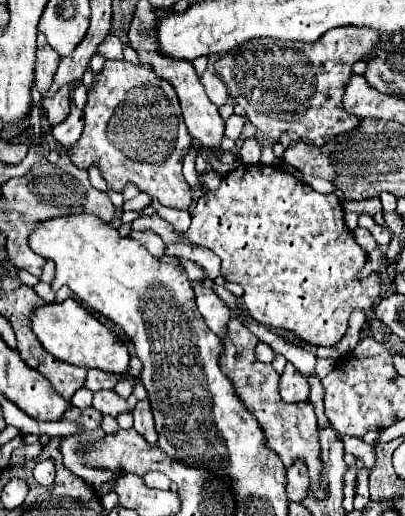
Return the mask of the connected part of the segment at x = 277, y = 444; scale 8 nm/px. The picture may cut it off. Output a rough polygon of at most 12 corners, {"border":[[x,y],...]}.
{"border":[[226,326],[222,372],[284,466],[304,460],[326,500],[314,406],[286,404],[256,336]]}

